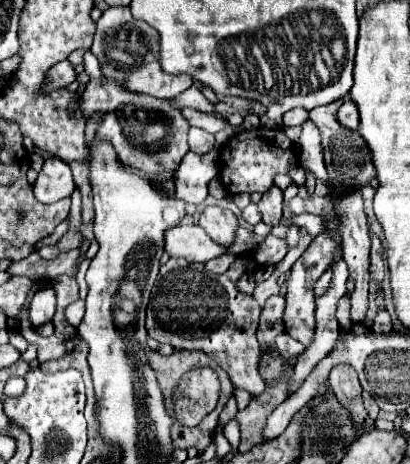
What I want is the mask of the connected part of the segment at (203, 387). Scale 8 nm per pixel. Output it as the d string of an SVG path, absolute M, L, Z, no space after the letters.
M197 367L187 371L179 381L179 399L175 401L175 417L185 427L195 427L209 415L219 397L219 377L213 367Z

